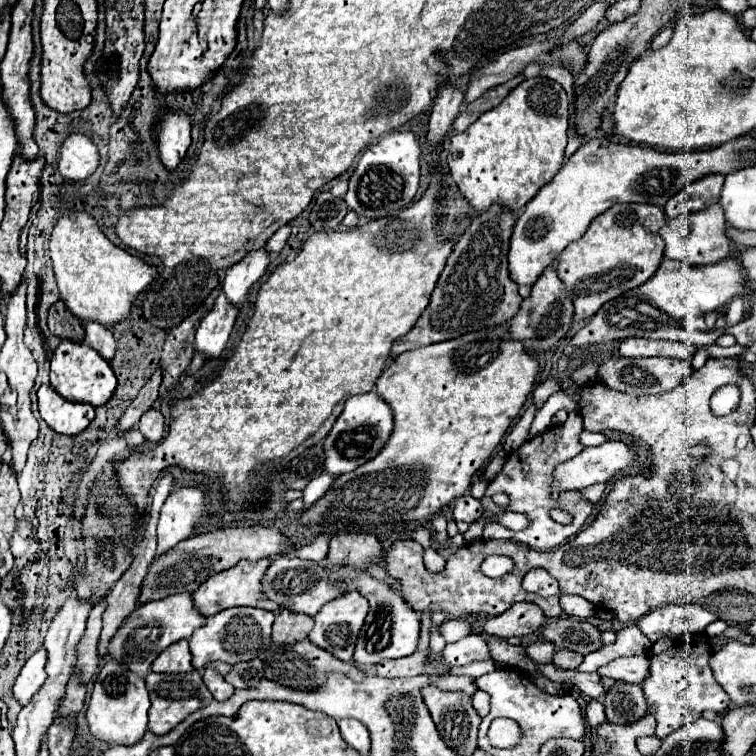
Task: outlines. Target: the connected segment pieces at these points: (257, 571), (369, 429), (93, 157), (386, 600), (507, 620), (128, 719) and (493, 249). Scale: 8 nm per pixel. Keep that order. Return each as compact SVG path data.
M262 558L260 562L238 562L234 568L228 568L220 574L214 574L204 584L200 584L200 588L194 592L196 606L200 606L200 612L204 616L214 616L216 612L222 612L222 610L234 608L234 606L254 606L254 608L278 612L280 606L276 602L268 600L266 594L262 592L262 578L264 578L270 562L272 560L266 560L266 558Z
M372 390L368 394L352 396L346 400L346 408L332 426L330 434L324 440L324 454L326 454L326 472L340 476L346 472L352 472L354 468L362 466L364 462L376 458L380 450L386 446L390 434L392 434L392 408Z
M70 134L62 148L58 170L66 180L84 180L96 172L100 164L100 154L96 144L84 134Z
M352 570L352 586L360 594L364 594L364 598L368 598L368 604L370 604L368 618L364 620L364 626L360 630L356 650L352 656L354 664L374 666L384 658L402 658L402 656L412 654L416 650L418 638L420 638L420 614L416 610L412 610L408 606L408 602L400 596L400 592L394 590L392 586L386 584L386 592L384 592L384 582L370 576L370 572Z
M520 602L514 604L510 610L506 610L500 616L490 616L486 624L482 626L484 634L498 636L498 638L510 638L510 636L528 636L536 632L544 624L546 616L542 614L540 606Z
M108 660L94 684L94 692L86 710L86 718L90 724L90 732L106 742L106 744L136 744L144 732L148 730L148 708L150 708L150 698L146 690L144 678L138 674L132 674L124 664L116 660Z
M490 206L486 212L472 218L470 228L460 236L448 262L438 278L438 284L430 296L430 304L422 312L414 328L392 344L390 360L398 358L402 352L444 342L466 332L476 332L480 328L512 320L522 304L518 286L512 282L508 272L508 244L514 228L514 214L510 210L500 210L500 206Z

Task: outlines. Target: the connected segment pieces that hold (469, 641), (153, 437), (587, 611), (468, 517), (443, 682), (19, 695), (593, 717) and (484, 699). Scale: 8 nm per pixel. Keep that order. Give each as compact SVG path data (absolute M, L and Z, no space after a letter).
M466 636L454 644L446 644L444 660L448 666L464 666L476 660L488 660L488 646L482 636Z
M148 410L142 418L140 418L140 424L138 424L140 432L144 434L146 440L150 442L158 442L164 434L164 416L158 412L158 410Z
M562 596L562 608L568 616L576 616L576 618L588 618L596 614L596 608L580 596Z
M464 494L454 502L454 520L456 522L472 524L482 516L482 512L484 512L482 504L476 498L472 498L470 494Z
M442 676L442 678L432 678L432 682L442 690L464 690L470 696L478 690L476 680L470 676Z
M40 648L36 654L32 654L28 658L28 662L24 664L24 668L22 668L22 672L16 678L14 688L12 688L14 698L20 702L20 706L26 706L30 702L30 698L44 684L44 678L46 678L44 664L46 664L46 650L44 648Z
M592 700L592 702L586 706L586 720L588 720L590 726L600 726L600 724L606 720L606 714L604 714L604 706L602 706L602 702Z
M476 692L474 696L472 696L472 700L474 700L474 708L476 708L476 712L479 716L486 716L490 710L490 698L488 698L488 694L484 694L484 692Z

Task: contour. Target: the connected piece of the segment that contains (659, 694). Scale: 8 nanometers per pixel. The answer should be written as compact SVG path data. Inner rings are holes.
M704 634L662 638L650 648L648 656L650 656L650 676L642 684L642 690L648 702L648 712L654 714L658 722L656 736L660 740L664 740L682 724L698 720L704 710L724 712L728 708L730 704L728 694L714 680L712 670L708 666L712 646Z

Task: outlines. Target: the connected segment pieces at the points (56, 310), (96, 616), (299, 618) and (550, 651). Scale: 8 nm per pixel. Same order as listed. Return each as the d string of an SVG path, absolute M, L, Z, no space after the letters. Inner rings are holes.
M62 300L54 302L48 310L48 328L58 338L66 338L72 342L84 340L84 326L82 322L64 306Z
M104 602L98 604L90 616L88 616L88 624L86 624L86 632L80 640L80 648L78 648L78 662L74 666L74 672L82 672L82 680L90 682L90 678L94 676L94 672L100 666L100 658L96 654L96 644L98 644L98 636L100 636L100 624L102 624L102 612L104 612Z
M282 610L276 616L274 628L272 628L272 640L278 644L294 644L308 636L312 630L314 620L304 614L296 614L292 610Z
M544 640L534 642L534 644L526 646L526 654L528 654L528 658L532 658L538 664L548 664L548 662L552 662L552 656L554 656L554 644L544 642Z

